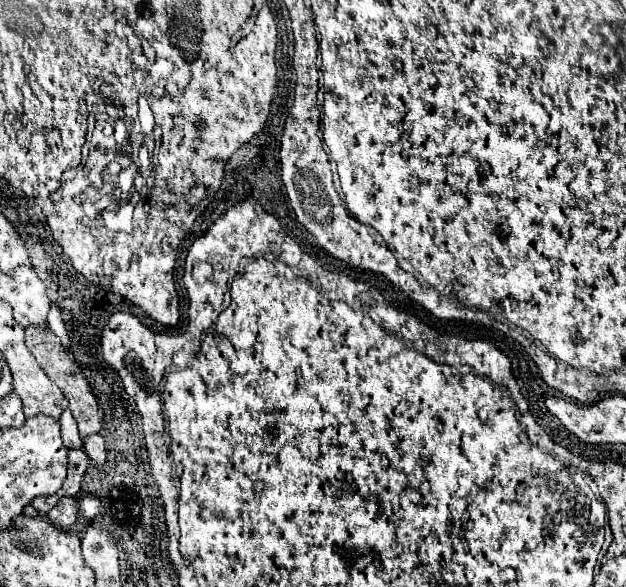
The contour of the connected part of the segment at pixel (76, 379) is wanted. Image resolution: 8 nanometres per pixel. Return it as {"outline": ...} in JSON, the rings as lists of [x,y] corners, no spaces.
{"outline":[[[32,325],[32,327],[26,329],[26,345],[28,345],[30,353],[32,353],[32,355],[38,359],[38,363],[42,365],[44,373],[46,373],[46,375],[62,389],[62,393],[66,395],[66,399],[68,399],[68,403],[70,403],[68,409],[72,411],[72,415],[74,415],[74,419],[76,419],[76,423],[78,423],[80,437],[86,439],[86,437],[90,437],[90,435],[102,433],[102,429],[104,429],[106,423],[104,423],[104,419],[102,419],[102,415],[100,415],[100,405],[98,405],[98,401],[96,401],[96,397],[94,397],[94,393],[92,393],[92,389],[90,389],[86,377],[82,375],[82,371],[80,371],[78,365],[74,363],[72,355],[64,351],[60,339],[58,339],[46,325]]]}

